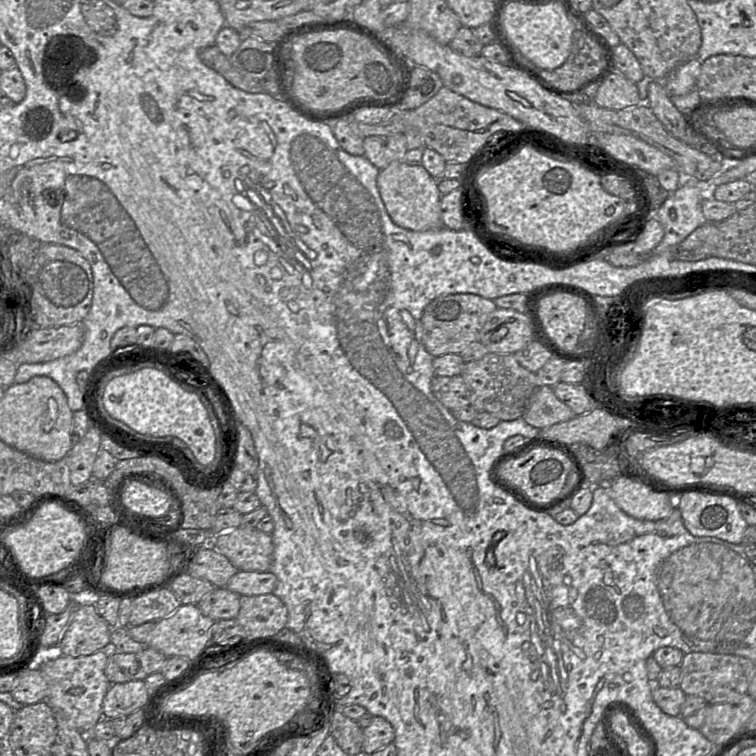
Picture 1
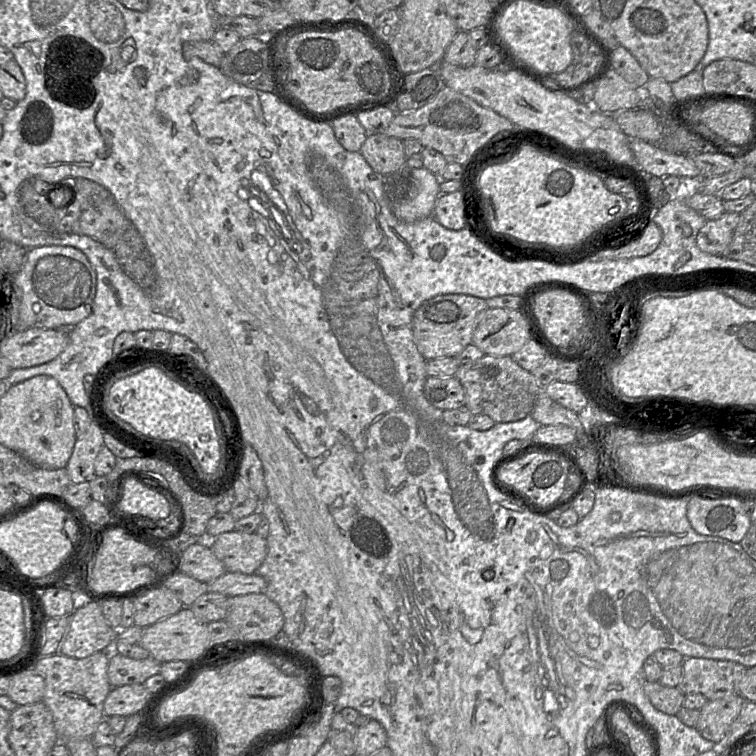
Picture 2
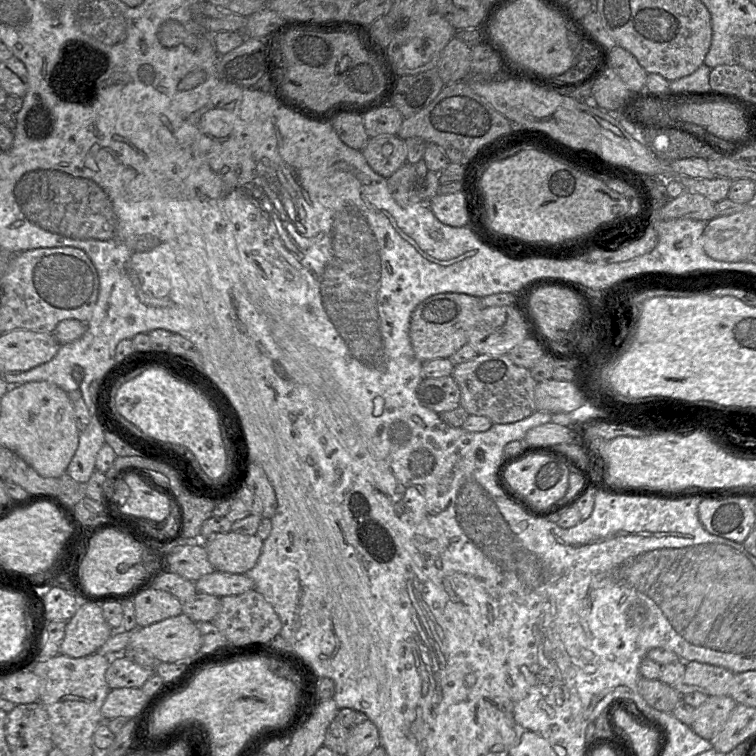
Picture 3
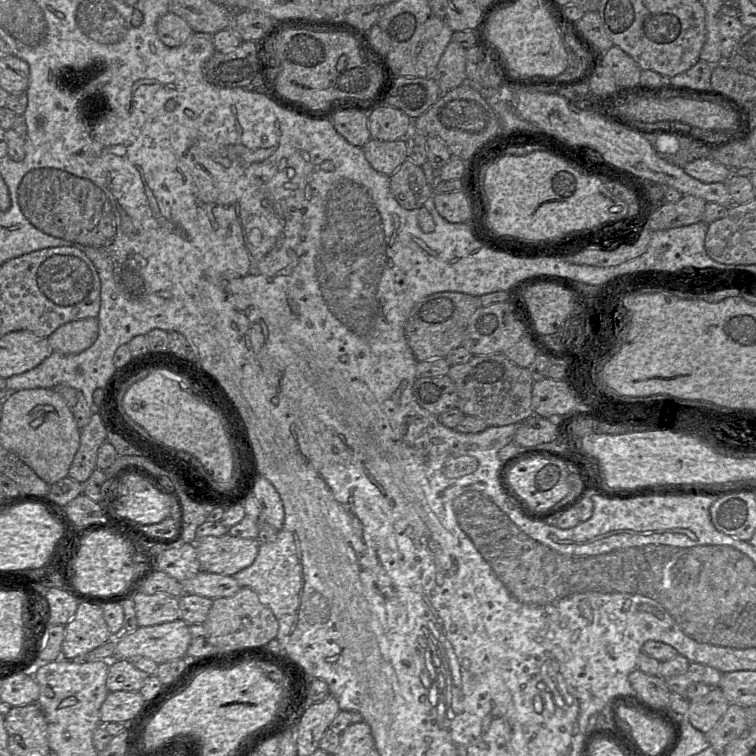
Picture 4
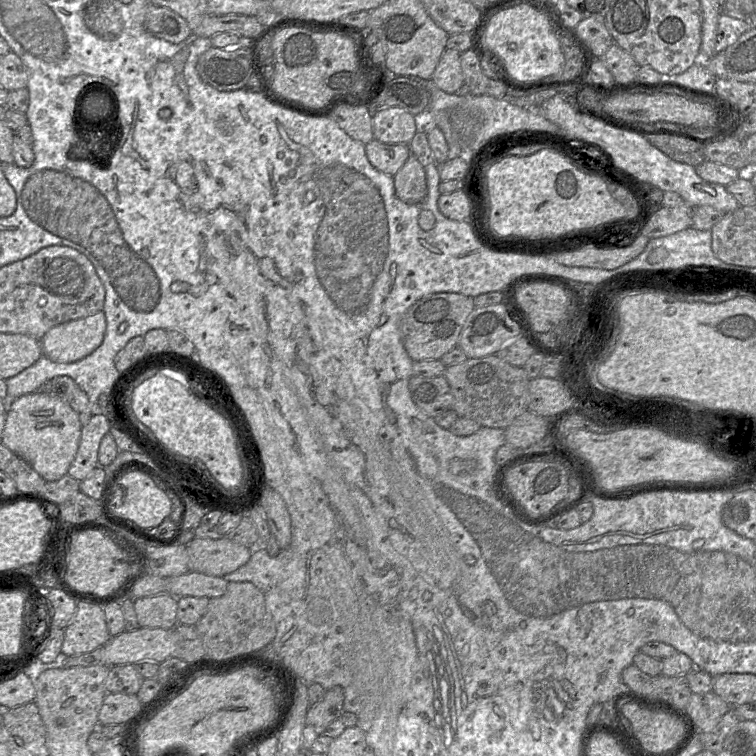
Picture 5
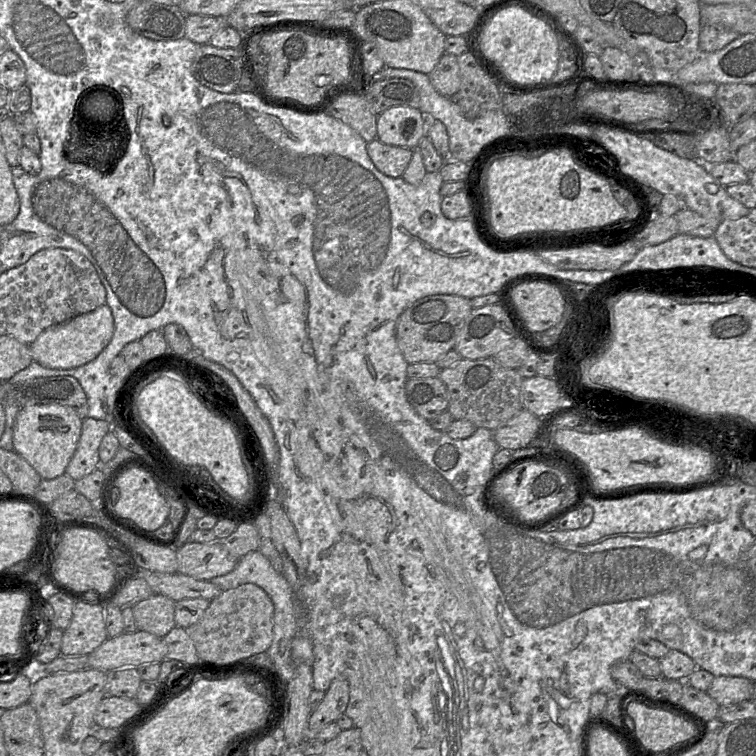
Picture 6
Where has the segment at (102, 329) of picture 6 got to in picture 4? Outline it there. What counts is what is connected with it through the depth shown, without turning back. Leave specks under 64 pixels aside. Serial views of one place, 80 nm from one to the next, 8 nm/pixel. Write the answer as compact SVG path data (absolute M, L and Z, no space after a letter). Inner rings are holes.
M97 317L68 322L47 337L53 352L79 354L94 344L98 336Z

